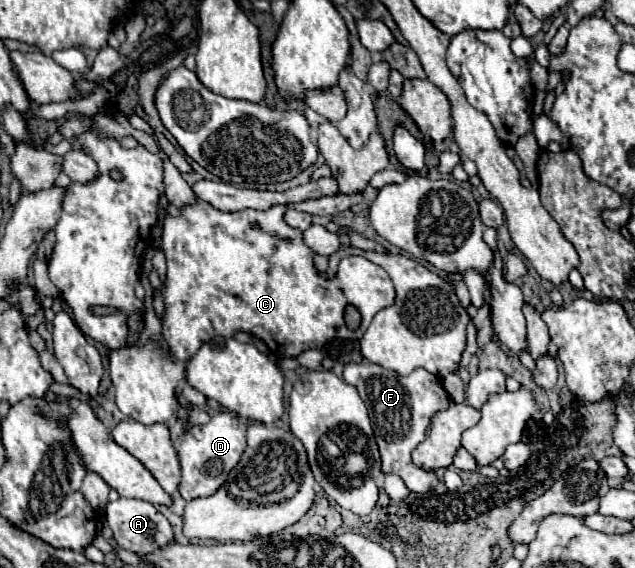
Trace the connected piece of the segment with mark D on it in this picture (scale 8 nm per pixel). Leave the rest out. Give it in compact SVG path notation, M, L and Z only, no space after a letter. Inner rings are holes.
M222 409L206 425L192 427L178 443L178 457L182 467L180 495L186 501L212 495L226 481L230 469L238 463L244 449L246 449L246 423L240 415Z

